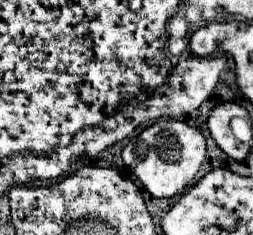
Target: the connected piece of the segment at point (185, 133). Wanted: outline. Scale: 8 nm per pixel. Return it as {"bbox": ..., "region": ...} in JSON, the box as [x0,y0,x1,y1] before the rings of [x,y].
{"bbox":[123,119,205,197],"region":[[[161,119],[125,145],[123,161],[153,197],[173,197],[193,185],[195,175],[205,161],[205,137],[197,127],[191,127],[185,121]]]}

